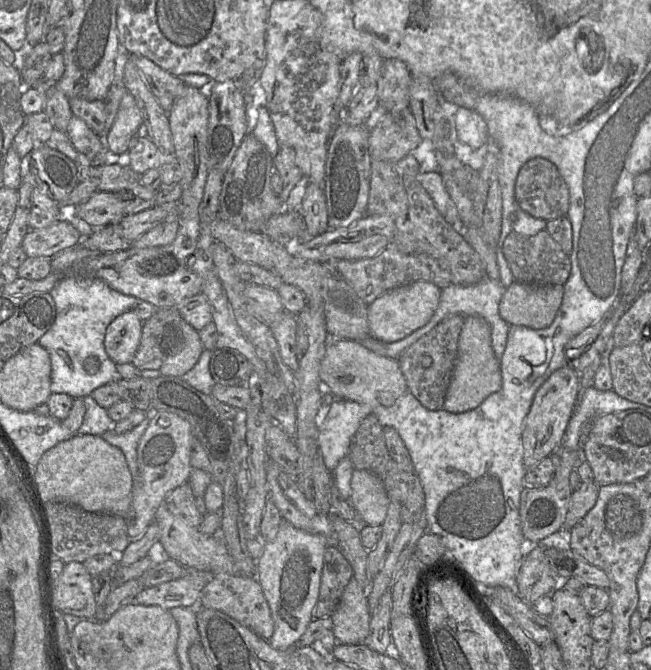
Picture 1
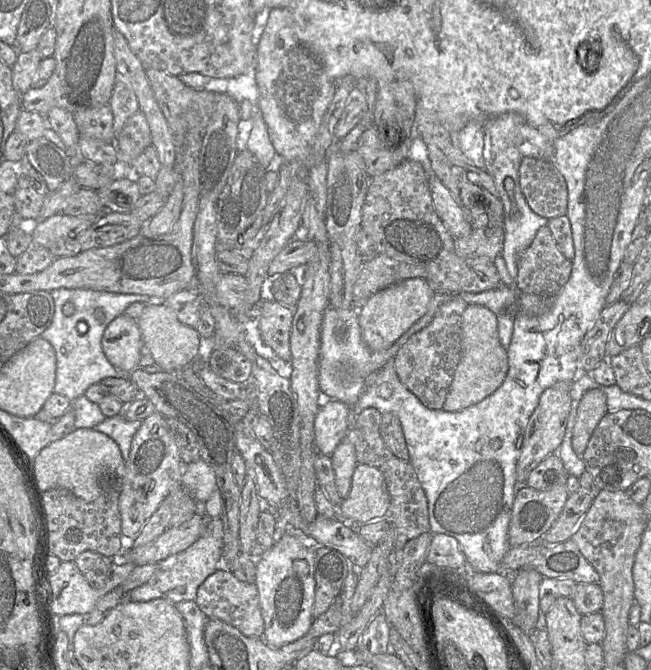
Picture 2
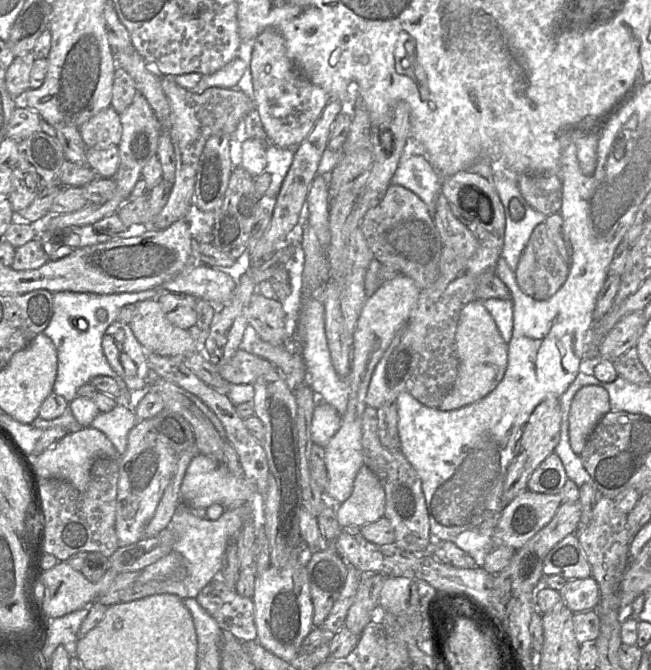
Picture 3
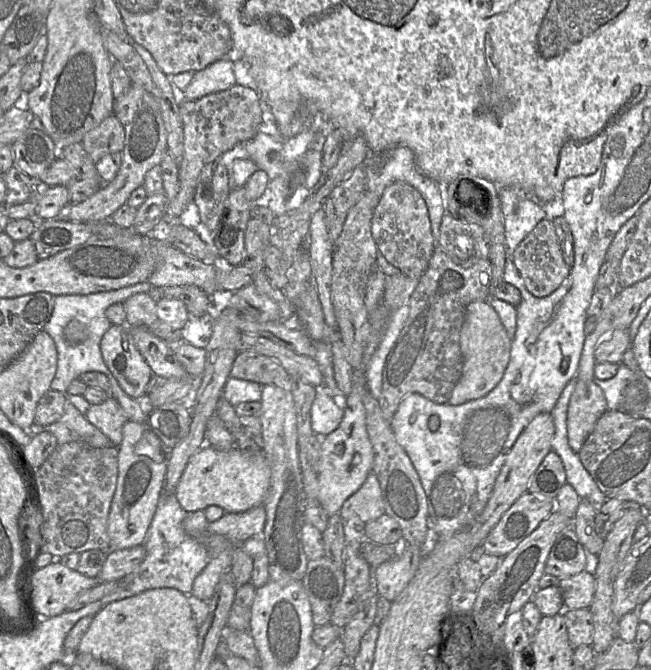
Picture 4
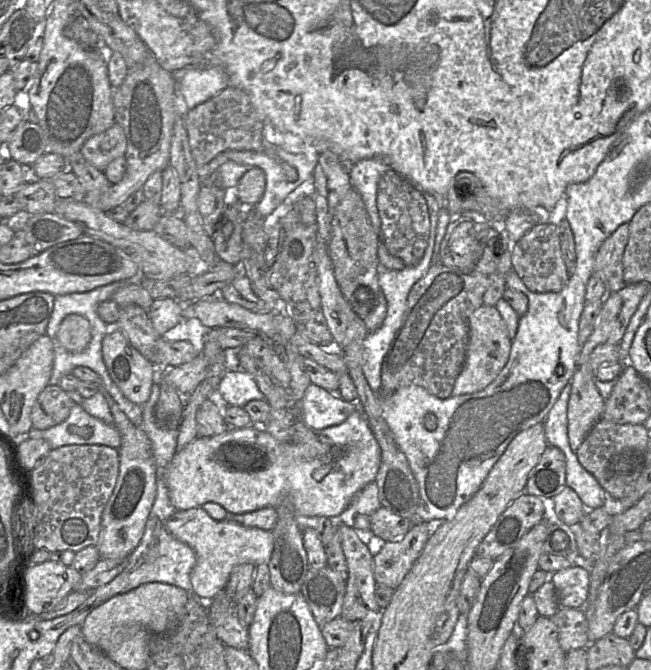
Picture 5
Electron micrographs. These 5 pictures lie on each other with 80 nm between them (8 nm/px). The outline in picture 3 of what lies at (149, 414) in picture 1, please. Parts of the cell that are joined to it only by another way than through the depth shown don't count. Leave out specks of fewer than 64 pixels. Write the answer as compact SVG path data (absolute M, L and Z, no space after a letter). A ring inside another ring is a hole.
M117 403L111 411L100 412L92 421L91 427L104 433L120 456L126 451L128 434L138 420L133 410Z

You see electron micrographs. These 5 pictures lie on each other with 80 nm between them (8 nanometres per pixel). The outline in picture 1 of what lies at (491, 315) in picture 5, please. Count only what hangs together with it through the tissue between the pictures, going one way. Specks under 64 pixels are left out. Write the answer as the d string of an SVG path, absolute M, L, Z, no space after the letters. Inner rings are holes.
M465 317L458 341L458 354L443 409L451 413L463 413L477 408L488 396L500 390L502 375L500 360L491 345L491 328L481 317Z

